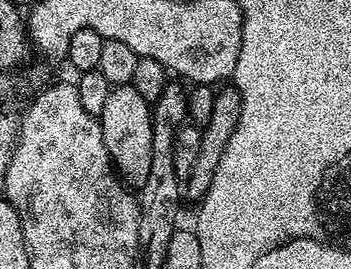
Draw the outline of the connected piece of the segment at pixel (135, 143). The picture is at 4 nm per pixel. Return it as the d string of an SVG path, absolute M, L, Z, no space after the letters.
M132 85L111 86L108 93L108 101L104 104L102 114L97 116L99 125L104 133L104 145L110 154L110 162L114 164L114 170L120 176L123 183L131 188L141 188L143 181L148 177L148 169L152 169L152 118L151 104L146 102L140 93Z

